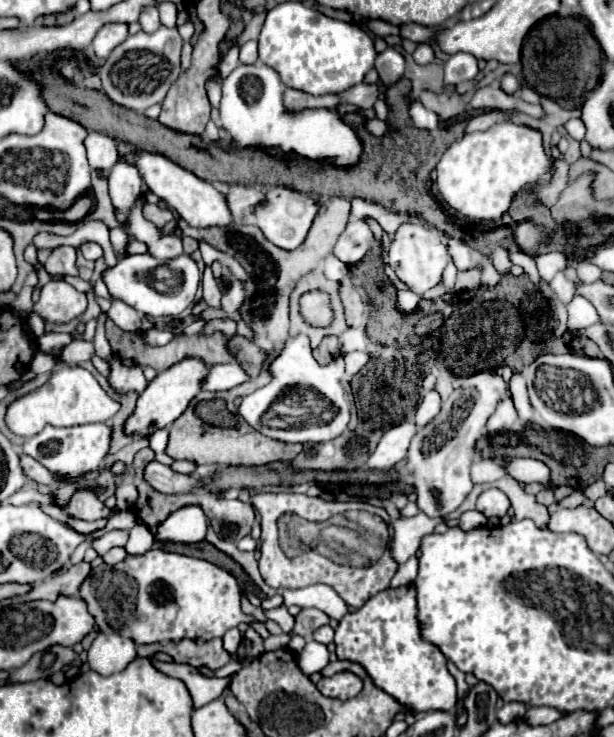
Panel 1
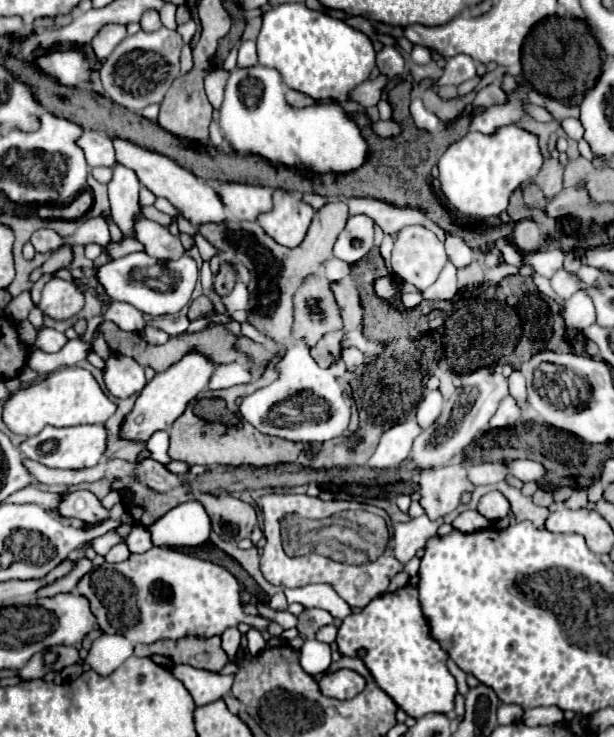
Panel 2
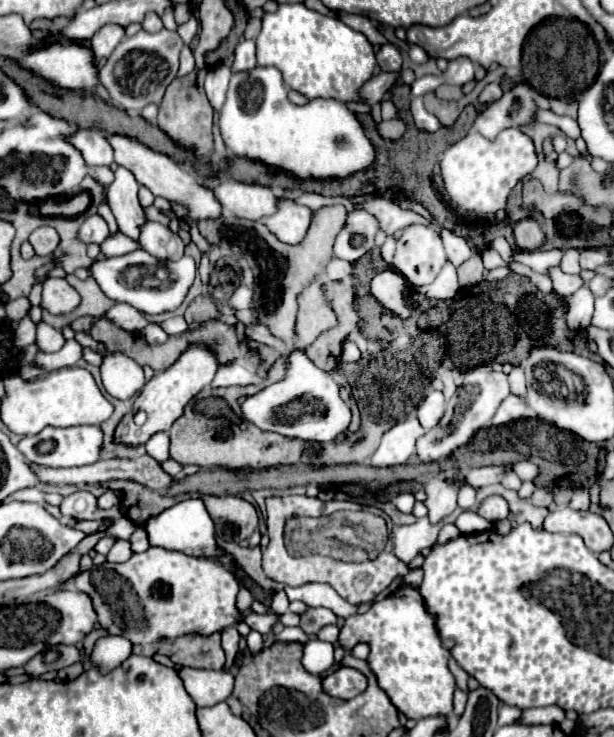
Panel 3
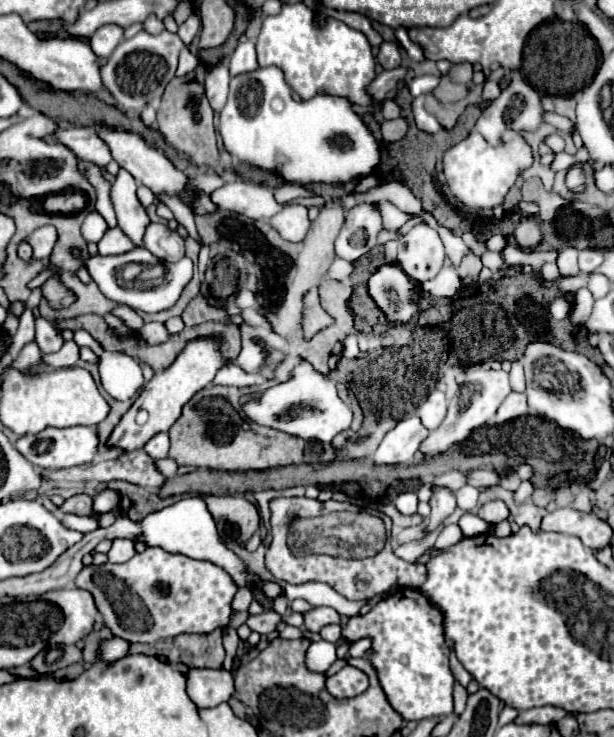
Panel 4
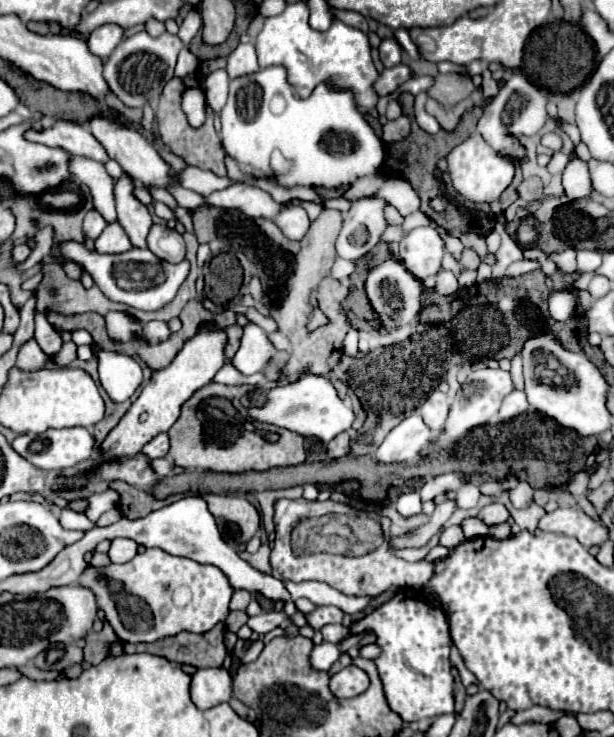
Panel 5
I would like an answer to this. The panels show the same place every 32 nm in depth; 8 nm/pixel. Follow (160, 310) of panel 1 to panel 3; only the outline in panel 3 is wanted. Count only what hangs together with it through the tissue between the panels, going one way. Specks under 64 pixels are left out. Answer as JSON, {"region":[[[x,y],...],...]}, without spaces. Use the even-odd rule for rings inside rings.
{"region":[[[136,250],[120,258],[94,262],[90,272],[110,300],[126,302],[144,314],[156,316],[162,312],[174,312],[186,300],[196,278],[196,262],[190,256],[182,256],[176,262],[162,262],[144,250]]]}

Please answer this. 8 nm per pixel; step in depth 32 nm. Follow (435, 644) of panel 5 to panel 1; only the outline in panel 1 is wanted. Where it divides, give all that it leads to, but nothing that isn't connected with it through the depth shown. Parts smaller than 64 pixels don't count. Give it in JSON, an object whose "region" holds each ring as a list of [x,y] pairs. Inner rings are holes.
{"region":[[[412,584],[386,588],[358,610],[344,614],[334,630],[334,644],[338,660],[360,664],[380,690],[400,700],[414,714],[432,708],[454,710],[456,682],[446,670],[446,656],[436,646],[420,640],[416,590]]]}

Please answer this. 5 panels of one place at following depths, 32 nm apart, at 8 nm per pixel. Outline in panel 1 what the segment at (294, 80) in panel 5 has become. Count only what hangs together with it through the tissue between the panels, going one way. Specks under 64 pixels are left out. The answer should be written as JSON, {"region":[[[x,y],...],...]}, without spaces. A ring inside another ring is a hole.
{"region":[[[282,2],[266,16],[260,34],[260,60],[280,74],[288,88],[322,96],[360,84],[374,66],[372,38],[356,24],[332,20],[302,2]]]}

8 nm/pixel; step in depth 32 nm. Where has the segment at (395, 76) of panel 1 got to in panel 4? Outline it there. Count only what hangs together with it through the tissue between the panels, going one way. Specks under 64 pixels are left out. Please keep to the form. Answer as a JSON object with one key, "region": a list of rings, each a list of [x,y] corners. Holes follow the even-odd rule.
{"region":[[[384,42],[380,46],[380,52],[378,52],[378,62],[384,70],[392,70],[392,68],[398,68],[400,66],[400,48],[398,44],[394,42]]]}

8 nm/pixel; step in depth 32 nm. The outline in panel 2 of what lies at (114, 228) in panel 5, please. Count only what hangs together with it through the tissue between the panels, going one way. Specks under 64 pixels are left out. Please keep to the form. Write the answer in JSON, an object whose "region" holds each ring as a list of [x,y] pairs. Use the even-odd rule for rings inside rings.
{"region":[[[128,236],[128,238],[124,238],[120,244],[110,242],[108,250],[112,252],[112,256],[114,256],[114,258],[120,258],[120,256],[126,256],[126,254],[132,254],[132,252],[142,252],[142,250],[144,250],[144,246],[142,246],[136,238]]]}

